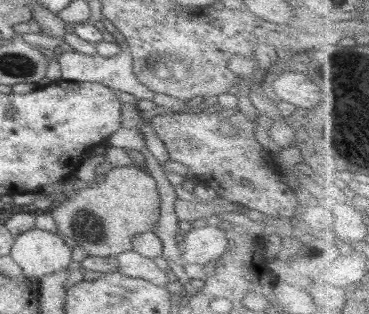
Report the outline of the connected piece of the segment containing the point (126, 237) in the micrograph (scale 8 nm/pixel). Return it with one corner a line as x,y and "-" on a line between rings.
144,163
140,165
121,166
104,173
103,178
96,178
86,188
69,192
56,200
49,208
49,215
57,225
57,233
72,239
74,243
92,257
108,257
131,249
131,237
152,228
159,218
160,200
156,192
154,178
146,171

